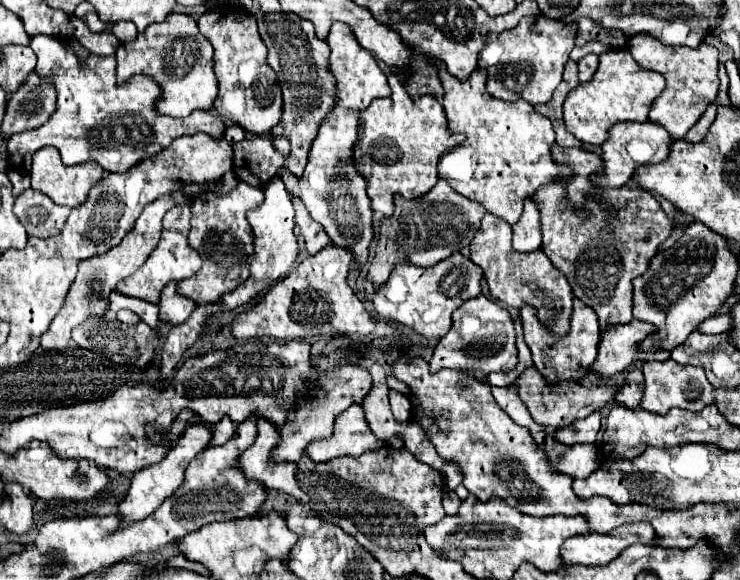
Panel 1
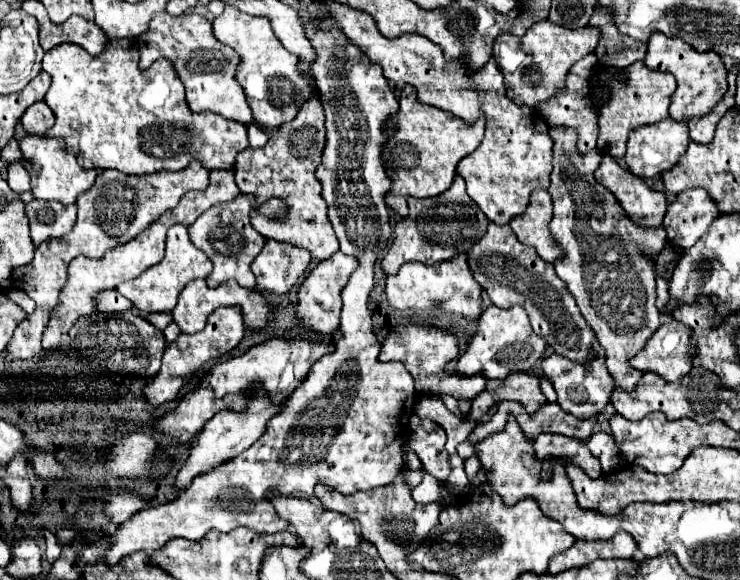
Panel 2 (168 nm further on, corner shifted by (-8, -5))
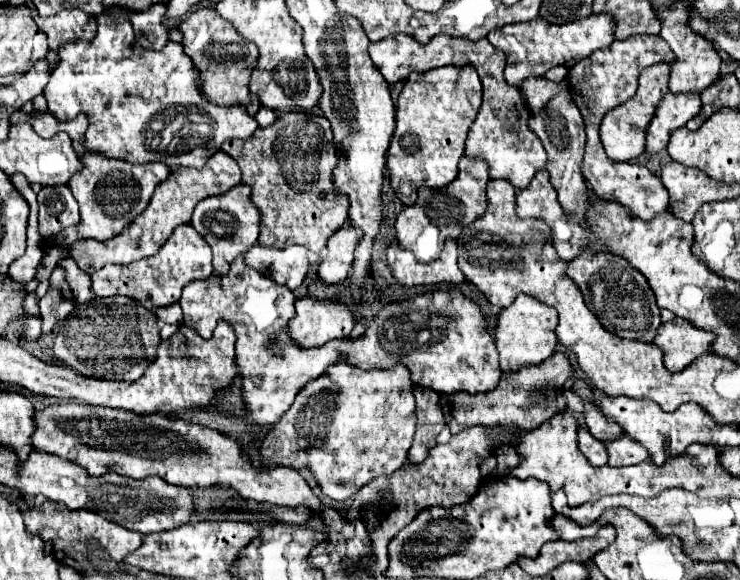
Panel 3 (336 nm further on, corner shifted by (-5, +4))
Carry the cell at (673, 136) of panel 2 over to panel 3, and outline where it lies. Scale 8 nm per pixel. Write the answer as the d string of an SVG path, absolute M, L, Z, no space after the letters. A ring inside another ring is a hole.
M667 94L659 102L651 124L645 130L645 154L653 156L665 150L671 132L685 126L687 120L699 114L699 110L699 94Z

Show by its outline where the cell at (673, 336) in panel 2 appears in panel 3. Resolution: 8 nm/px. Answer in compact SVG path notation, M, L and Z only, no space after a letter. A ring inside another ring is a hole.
M673 318L661 324L655 336L655 346L663 352L663 364L669 372L681 372L697 356L705 354L715 334L699 330L685 318Z

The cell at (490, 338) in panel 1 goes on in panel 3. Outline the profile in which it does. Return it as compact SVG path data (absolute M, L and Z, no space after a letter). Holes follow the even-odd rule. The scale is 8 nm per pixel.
M519 294L509 308L503 308L497 316L497 326L493 330L495 346L499 350L499 368L503 374L511 374L521 366L539 364L549 358L557 346L555 336L557 312L543 302L537 302L529 294Z

